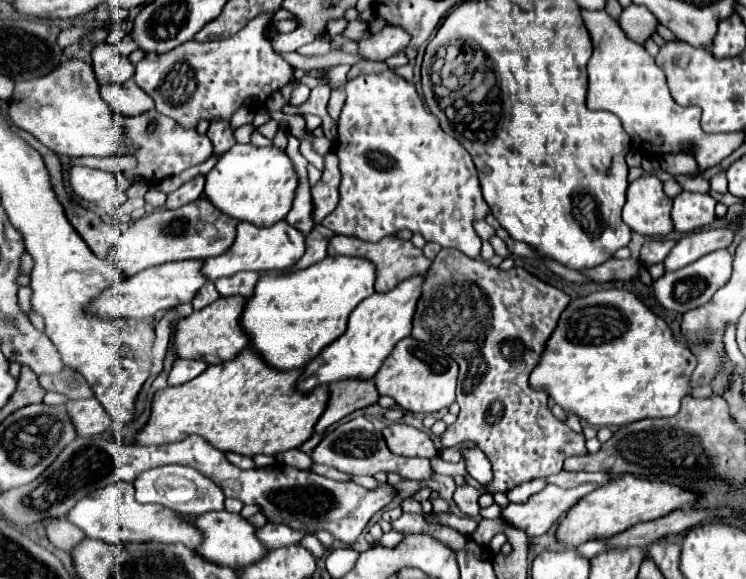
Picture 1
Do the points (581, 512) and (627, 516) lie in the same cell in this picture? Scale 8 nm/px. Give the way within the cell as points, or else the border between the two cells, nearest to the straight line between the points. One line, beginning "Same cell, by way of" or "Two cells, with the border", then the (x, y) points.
Same cell, by way of (604, 511)

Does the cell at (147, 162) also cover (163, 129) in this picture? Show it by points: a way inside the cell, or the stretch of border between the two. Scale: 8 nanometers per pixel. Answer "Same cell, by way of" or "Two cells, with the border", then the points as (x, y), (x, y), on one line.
Same cell, by way of (154, 145)

